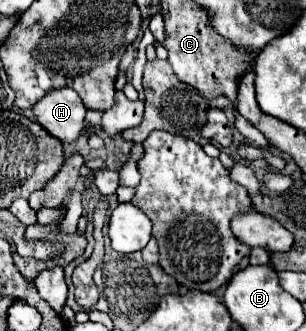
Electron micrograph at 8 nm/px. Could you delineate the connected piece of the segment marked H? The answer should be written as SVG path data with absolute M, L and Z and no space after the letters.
M71 88L53 90L33 106L37 122L61 142L75 142L85 130L87 108Z

